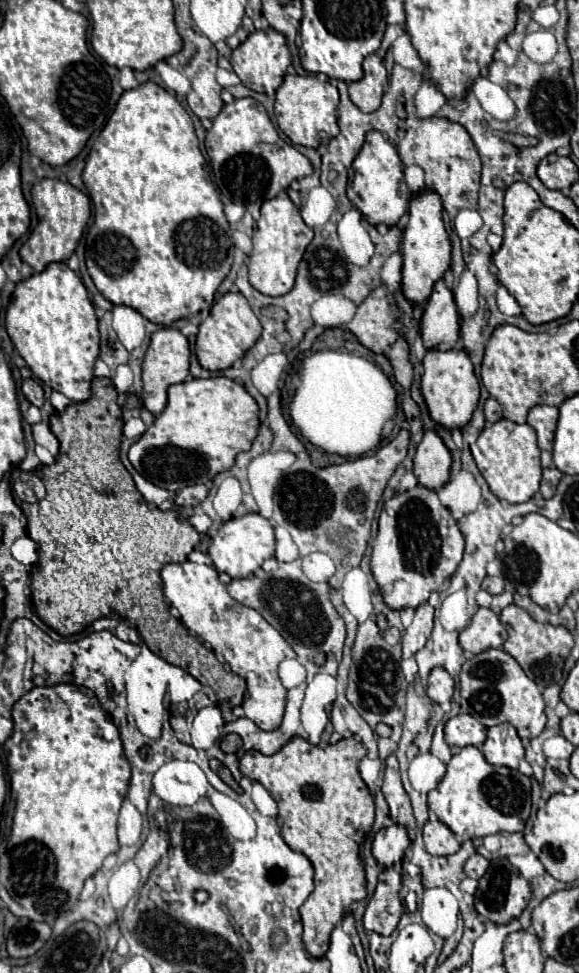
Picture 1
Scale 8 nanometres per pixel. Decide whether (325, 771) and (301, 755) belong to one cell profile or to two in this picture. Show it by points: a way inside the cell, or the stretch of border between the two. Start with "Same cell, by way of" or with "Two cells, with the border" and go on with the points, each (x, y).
Same cell, by way of (310, 768)

